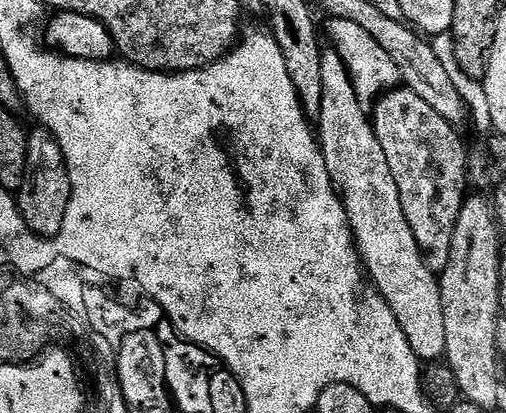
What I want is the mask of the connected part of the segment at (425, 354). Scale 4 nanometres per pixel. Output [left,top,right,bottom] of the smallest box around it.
[316,47,445,362]

